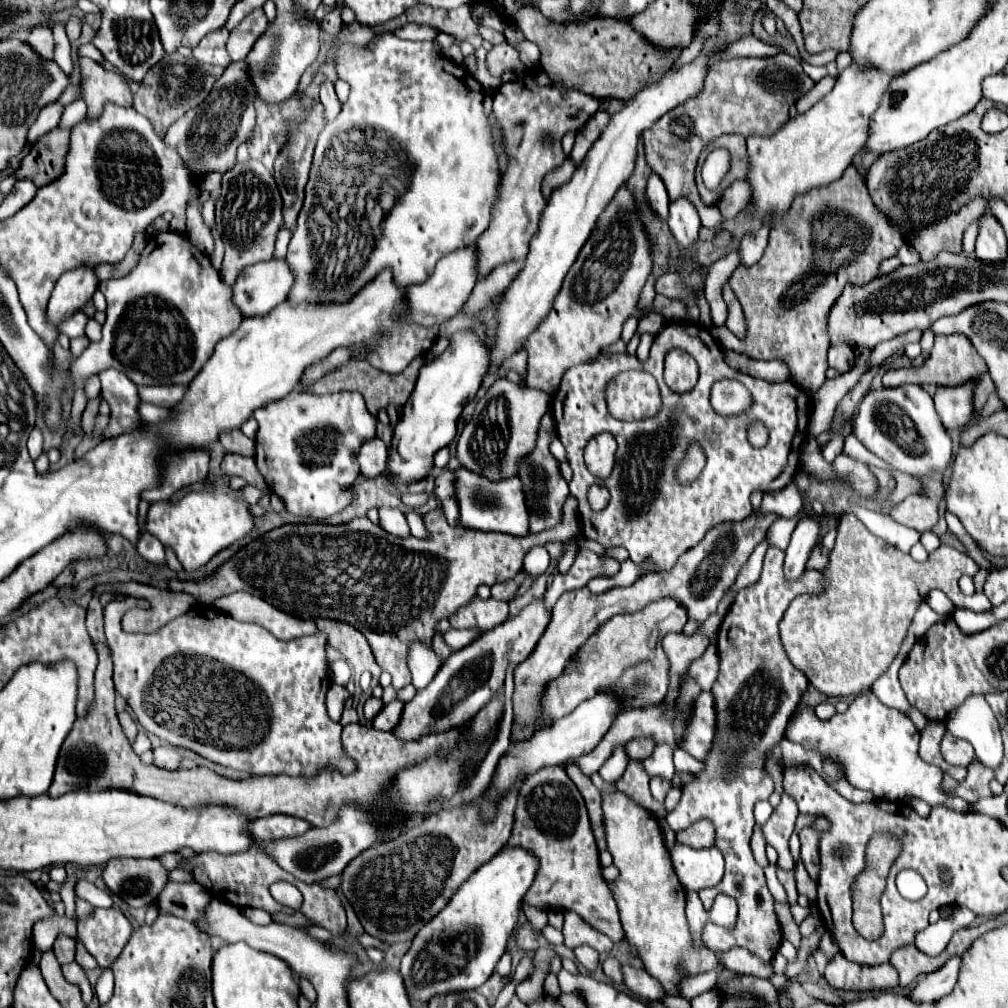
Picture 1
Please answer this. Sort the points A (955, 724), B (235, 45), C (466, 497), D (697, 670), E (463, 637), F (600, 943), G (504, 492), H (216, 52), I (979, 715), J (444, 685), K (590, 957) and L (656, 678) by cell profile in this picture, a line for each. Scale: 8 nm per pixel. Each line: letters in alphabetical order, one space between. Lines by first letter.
A I
B
C G
D
E
F
H
J
K
L

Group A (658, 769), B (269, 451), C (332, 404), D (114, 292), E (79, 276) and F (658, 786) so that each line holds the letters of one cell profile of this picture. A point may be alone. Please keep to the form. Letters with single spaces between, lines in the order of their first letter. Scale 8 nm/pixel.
A
B C
D
E
F

